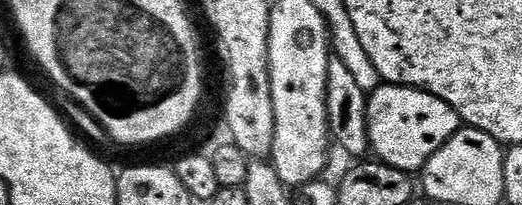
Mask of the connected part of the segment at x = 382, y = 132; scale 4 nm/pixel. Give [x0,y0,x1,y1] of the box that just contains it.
[368,83,459,174]

